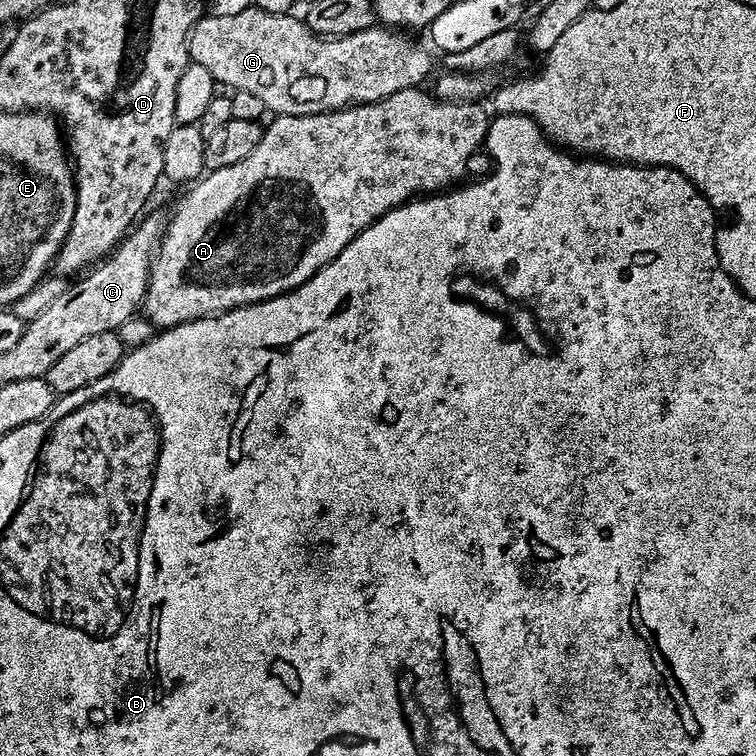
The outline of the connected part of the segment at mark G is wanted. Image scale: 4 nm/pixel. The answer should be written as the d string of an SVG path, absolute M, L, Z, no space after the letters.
M250 7L242 10L242 14L222 14L213 16L205 14L200 17L200 21L192 28L188 35L188 54L191 63L204 66L213 76L215 83L222 86L225 84L228 90L250 90L250 94L255 94L257 98L262 98L265 109L276 116L309 116L319 112L336 112L339 108L346 108L353 104L369 104L378 102L390 94L396 94L398 90L406 90L423 85L424 79L428 76L428 71L432 68L432 60L428 57L428 52L420 44L415 44L411 40L411 35L400 30L393 30L388 26L373 26L366 30L358 30L349 36L317 36L315 32L309 30L303 19L296 14L281 14L278 12L267 12L258 7Z

